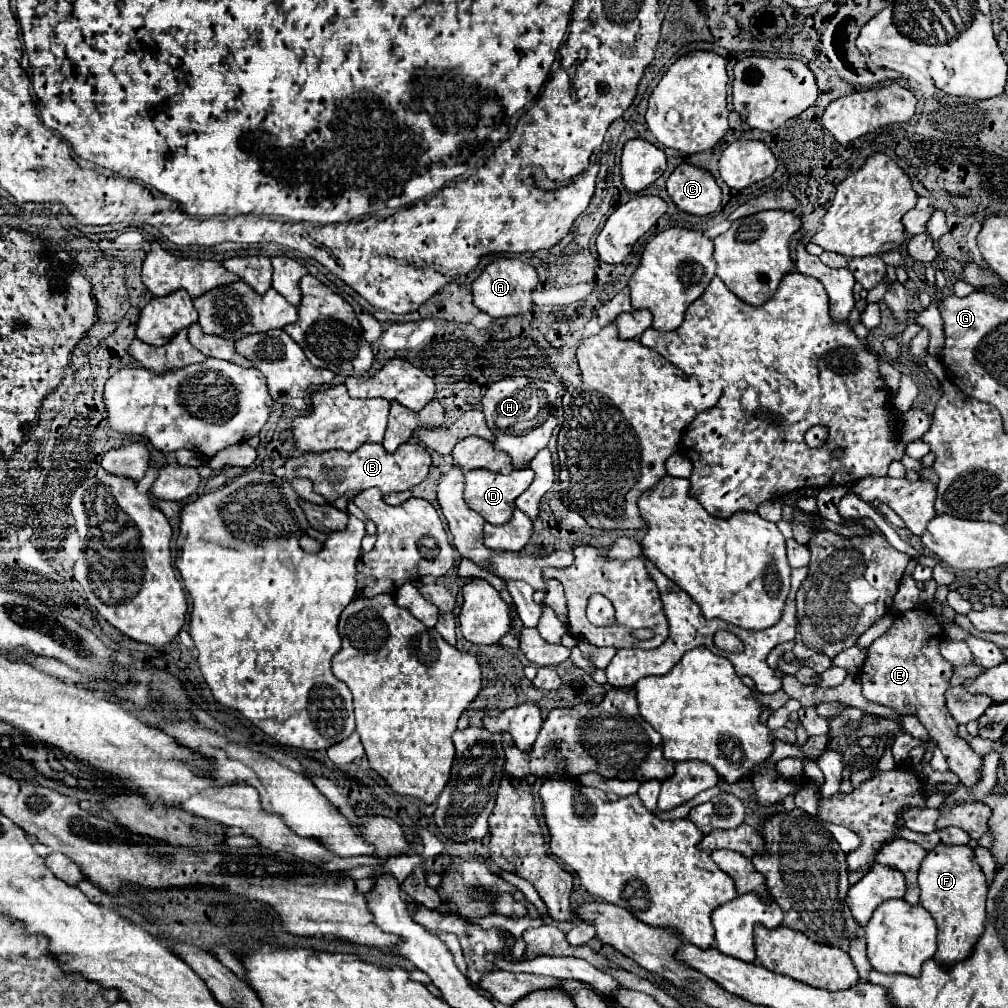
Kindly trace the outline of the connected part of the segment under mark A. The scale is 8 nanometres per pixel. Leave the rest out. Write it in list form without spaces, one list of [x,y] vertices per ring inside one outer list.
[[[497,258],[487,268],[473,280],[471,292],[473,292],[473,302],[479,310],[487,312],[493,318],[503,318],[503,316],[515,316],[515,314],[525,314],[531,310],[531,290],[537,286],[539,278],[533,266],[517,260],[517,258]]]

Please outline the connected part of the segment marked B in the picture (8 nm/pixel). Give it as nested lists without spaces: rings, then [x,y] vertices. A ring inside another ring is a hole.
[[[363,444],[355,452],[345,450],[329,450],[329,452],[305,452],[301,456],[291,456],[285,462],[287,478],[309,478],[313,482],[313,492],[321,494],[329,504],[333,504],[339,496],[349,490],[367,490],[379,488],[383,496],[393,492],[403,492],[419,482],[423,482],[429,474],[431,456],[421,444],[401,444],[393,454],[383,448],[383,444]]]

